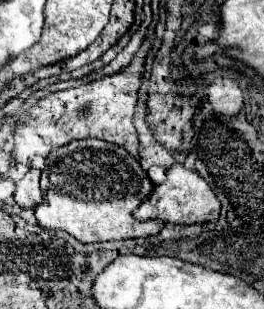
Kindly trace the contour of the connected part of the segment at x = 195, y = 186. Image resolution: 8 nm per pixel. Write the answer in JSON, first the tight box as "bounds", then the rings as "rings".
{"bounds":[134,164,220,224],"rings":[[[174,164],[166,170],[168,178],[164,184],[156,186],[146,202],[142,202],[134,210],[136,220],[162,220],[170,224],[202,224],[216,222],[220,216],[220,200],[208,186],[208,182],[194,170],[184,168],[182,164]]]}

